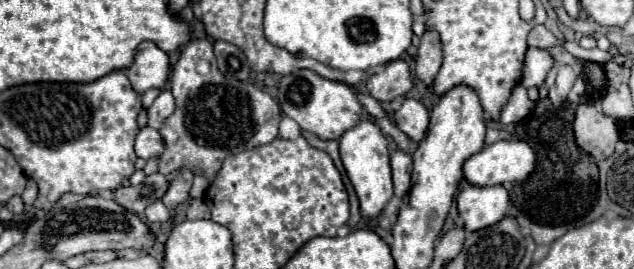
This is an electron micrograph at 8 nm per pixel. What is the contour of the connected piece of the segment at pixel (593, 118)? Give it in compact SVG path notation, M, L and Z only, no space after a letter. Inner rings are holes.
M582 103L576 109L574 137L582 151L590 153L596 161L604 161L614 153L618 127L616 121L604 117L594 103Z

